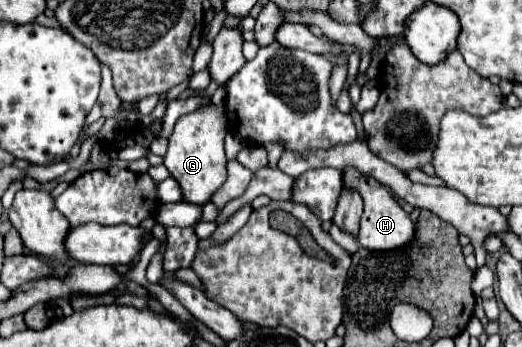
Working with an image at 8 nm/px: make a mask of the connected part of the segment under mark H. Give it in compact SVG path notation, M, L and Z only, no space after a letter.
M350 167L348 171L344 171L344 187L356 189L364 199L364 213L362 213L360 231L358 231L358 241L362 247L366 247L368 251L394 251L394 249L406 247L408 243L414 243L416 225L410 221L408 213L398 205L398 201L392 197L390 191L386 191L382 183Z

